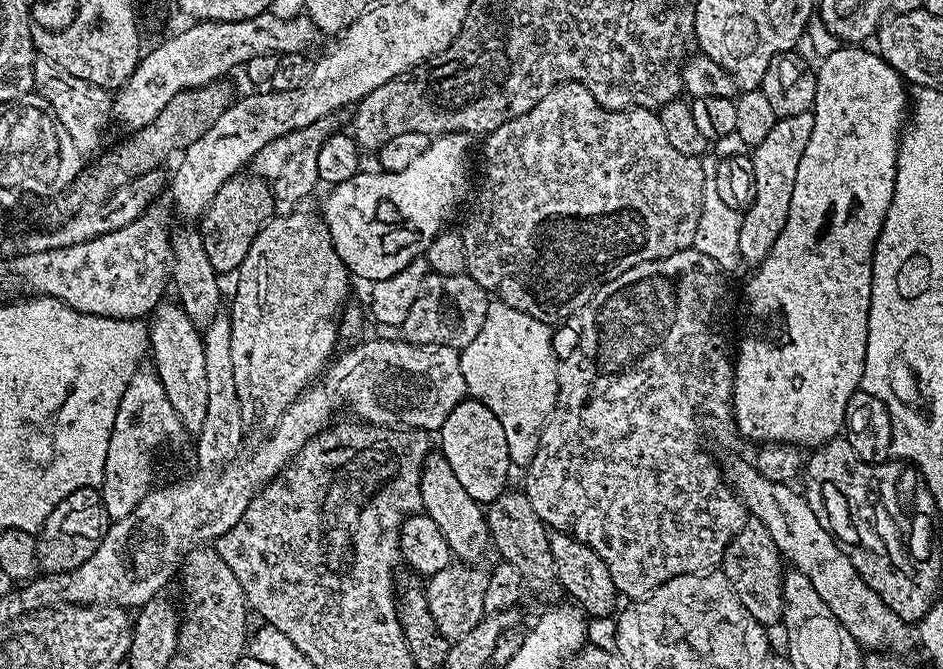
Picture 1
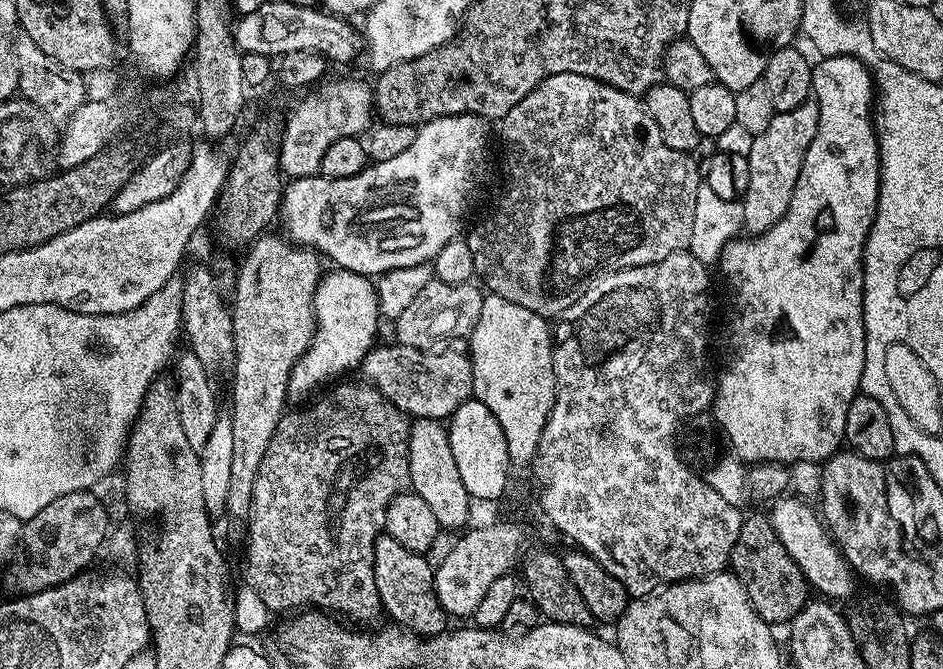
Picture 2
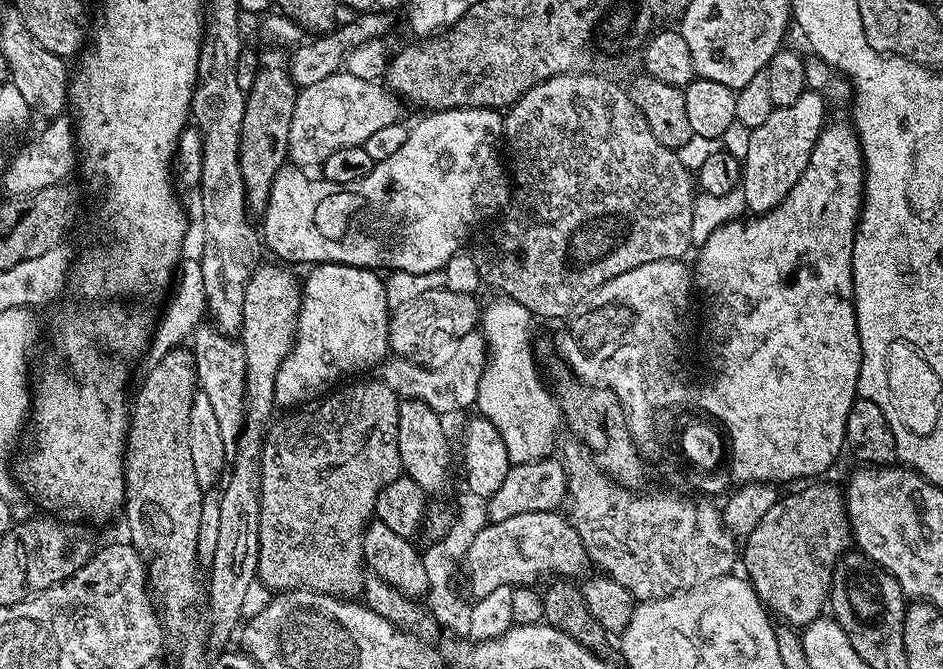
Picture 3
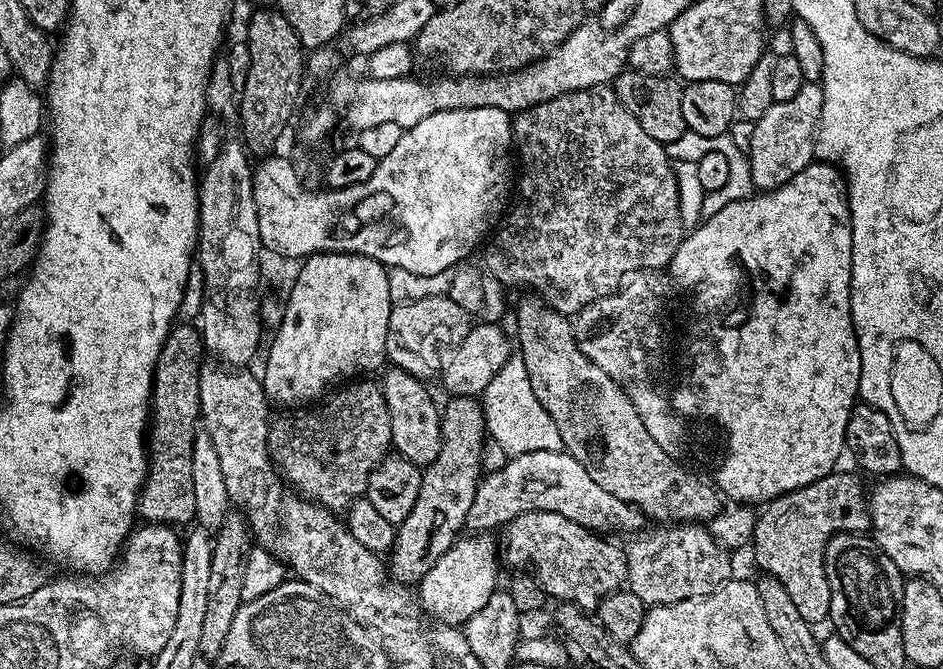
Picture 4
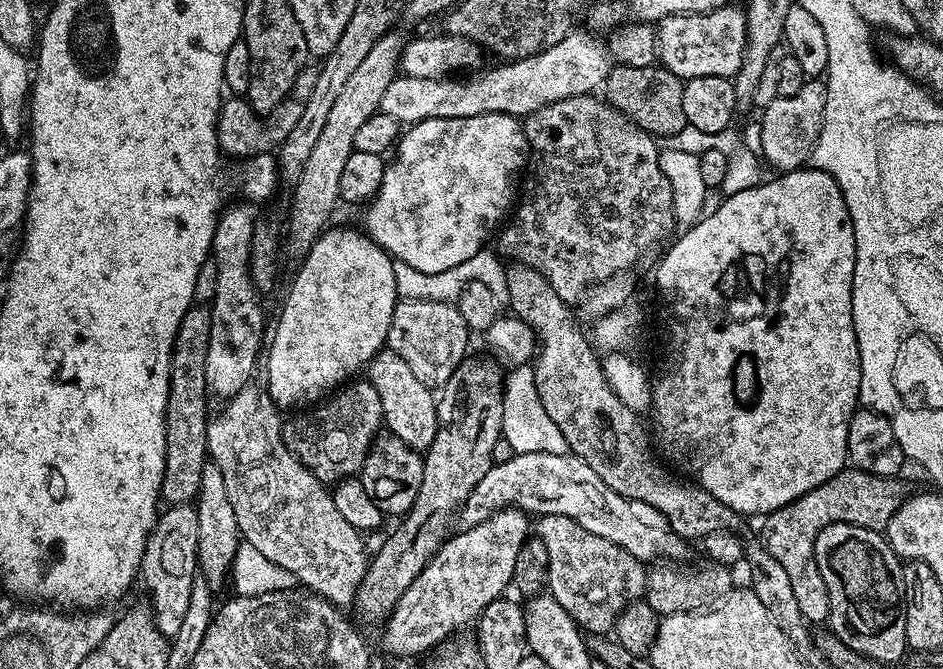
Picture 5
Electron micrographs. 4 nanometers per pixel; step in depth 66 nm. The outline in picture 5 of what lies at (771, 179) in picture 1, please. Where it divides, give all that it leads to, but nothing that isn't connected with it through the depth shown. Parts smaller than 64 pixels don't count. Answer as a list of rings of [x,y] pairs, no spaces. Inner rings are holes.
[[[820,78],[805,79],[802,90],[798,94],[777,96],[775,100],[763,109],[764,117],[760,120],[759,155],[763,163],[777,168],[777,173],[795,172],[803,169],[809,163],[812,147],[820,133],[826,110],[827,83]]]

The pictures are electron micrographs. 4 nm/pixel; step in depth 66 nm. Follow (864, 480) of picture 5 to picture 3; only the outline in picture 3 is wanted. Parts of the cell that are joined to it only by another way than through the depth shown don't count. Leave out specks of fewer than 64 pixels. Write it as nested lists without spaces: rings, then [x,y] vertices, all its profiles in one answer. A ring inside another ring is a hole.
[[[812,482],[801,492],[793,496],[781,495],[770,511],[766,513],[762,522],[750,530],[750,534],[742,544],[742,569],[743,575],[758,594],[765,608],[773,617],[779,618],[790,626],[803,626],[819,620],[825,615],[830,604],[830,576],[824,572],[824,564],[812,553],[812,547],[816,540],[840,540],[847,537],[850,532],[848,522],[848,505],[844,503],[844,493],[841,485],[820,484],[824,482]]]

